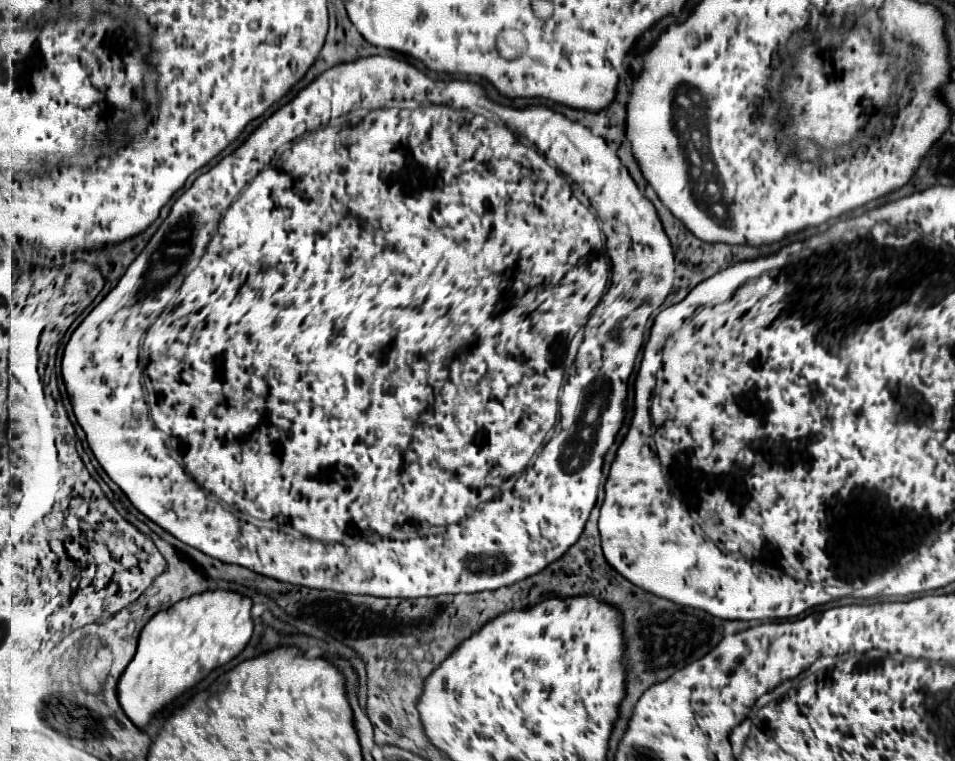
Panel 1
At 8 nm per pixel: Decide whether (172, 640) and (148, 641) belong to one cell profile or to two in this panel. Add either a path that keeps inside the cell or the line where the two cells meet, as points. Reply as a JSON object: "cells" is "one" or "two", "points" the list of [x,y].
{"cells":"one","points":[[159,647]]}

